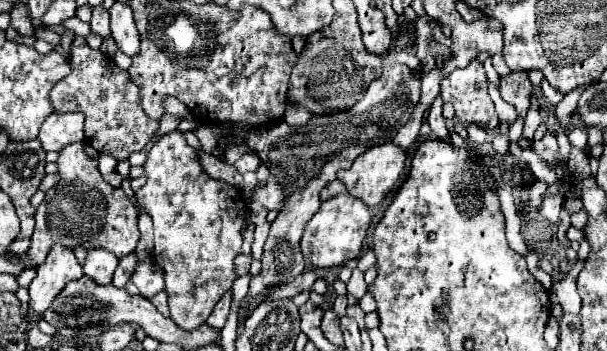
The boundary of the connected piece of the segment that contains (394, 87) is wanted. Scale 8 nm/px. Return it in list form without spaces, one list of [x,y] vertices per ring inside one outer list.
[[[396,64],[386,68],[380,78],[372,80],[362,100],[358,100],[348,110],[326,116],[312,116],[306,126],[292,128],[282,120],[250,132],[246,144],[258,152],[270,174],[280,182],[282,192],[286,194],[286,202],[270,226],[270,234],[264,244],[262,270],[258,276],[252,276],[248,294],[262,294],[268,286],[280,284],[304,272],[306,264],[300,252],[300,238],[306,222],[320,208],[320,190],[328,182],[336,180],[336,172],[340,168],[350,168],[352,162],[366,150],[384,142],[392,142],[398,130],[410,120],[418,98],[420,74],[414,76],[408,66]]]

